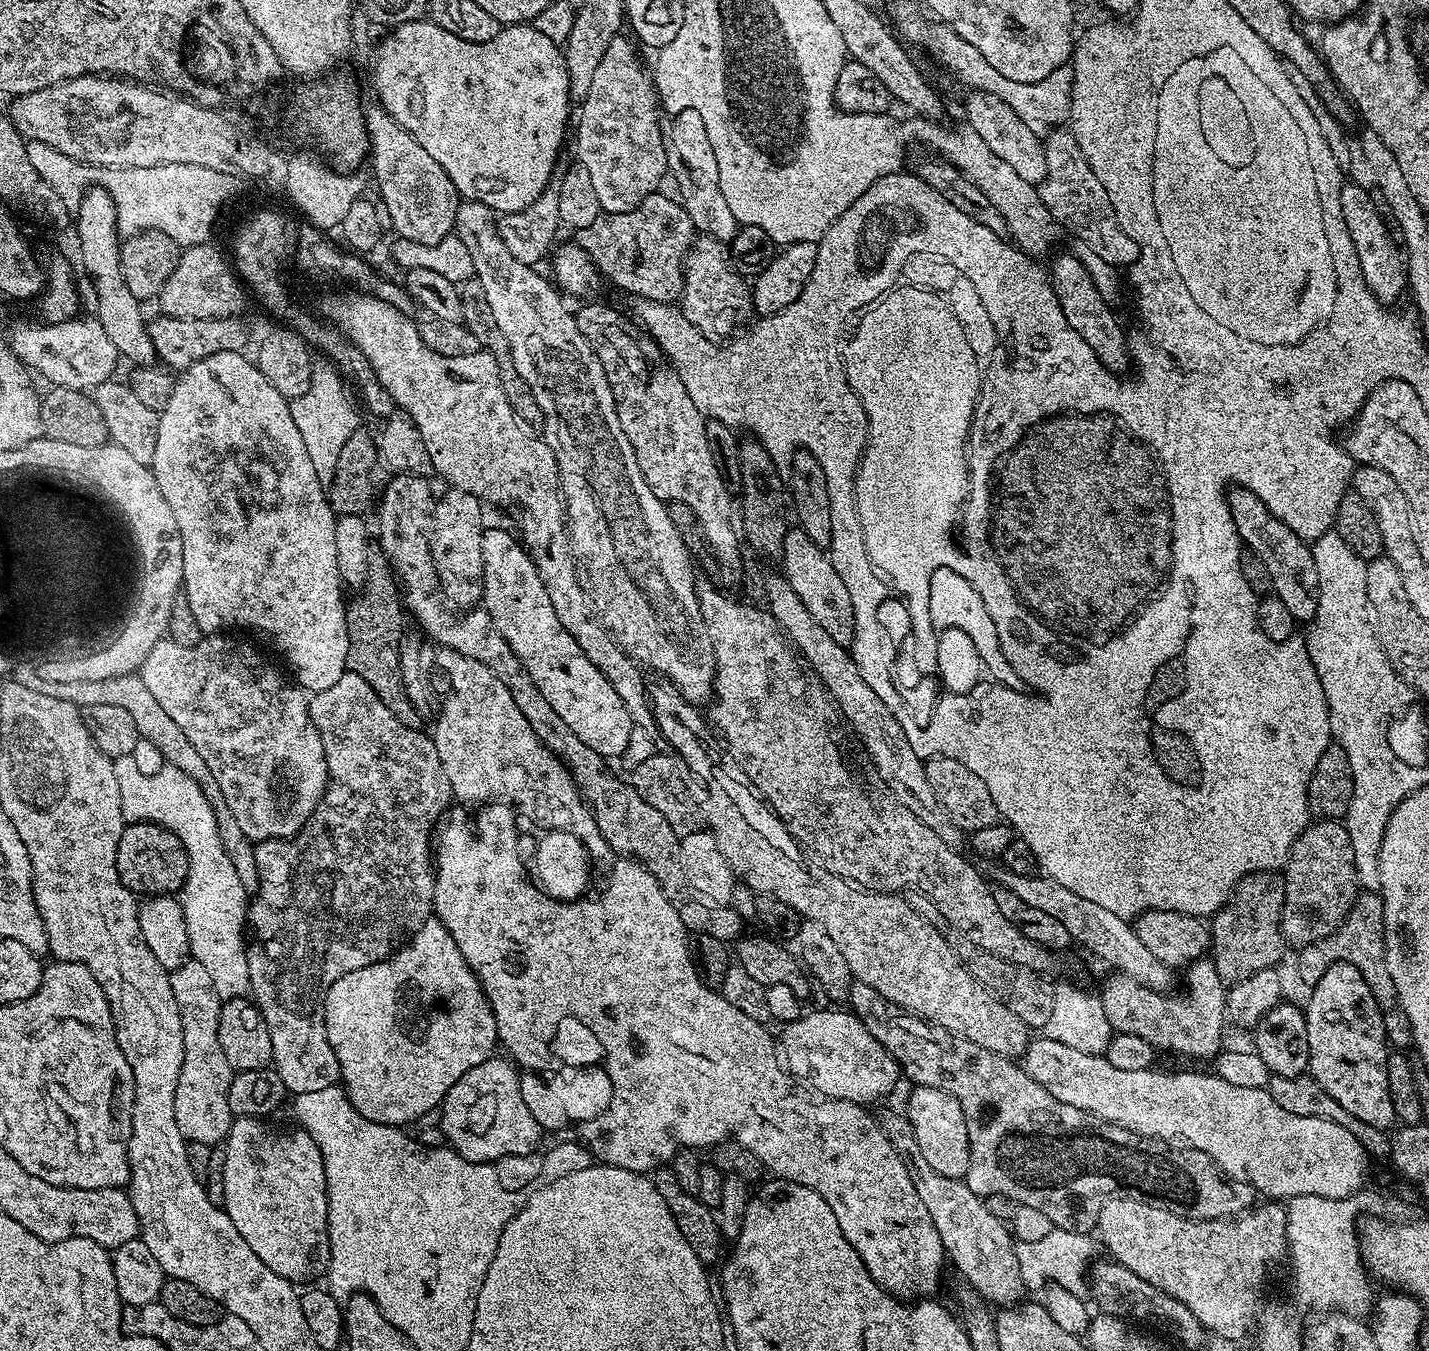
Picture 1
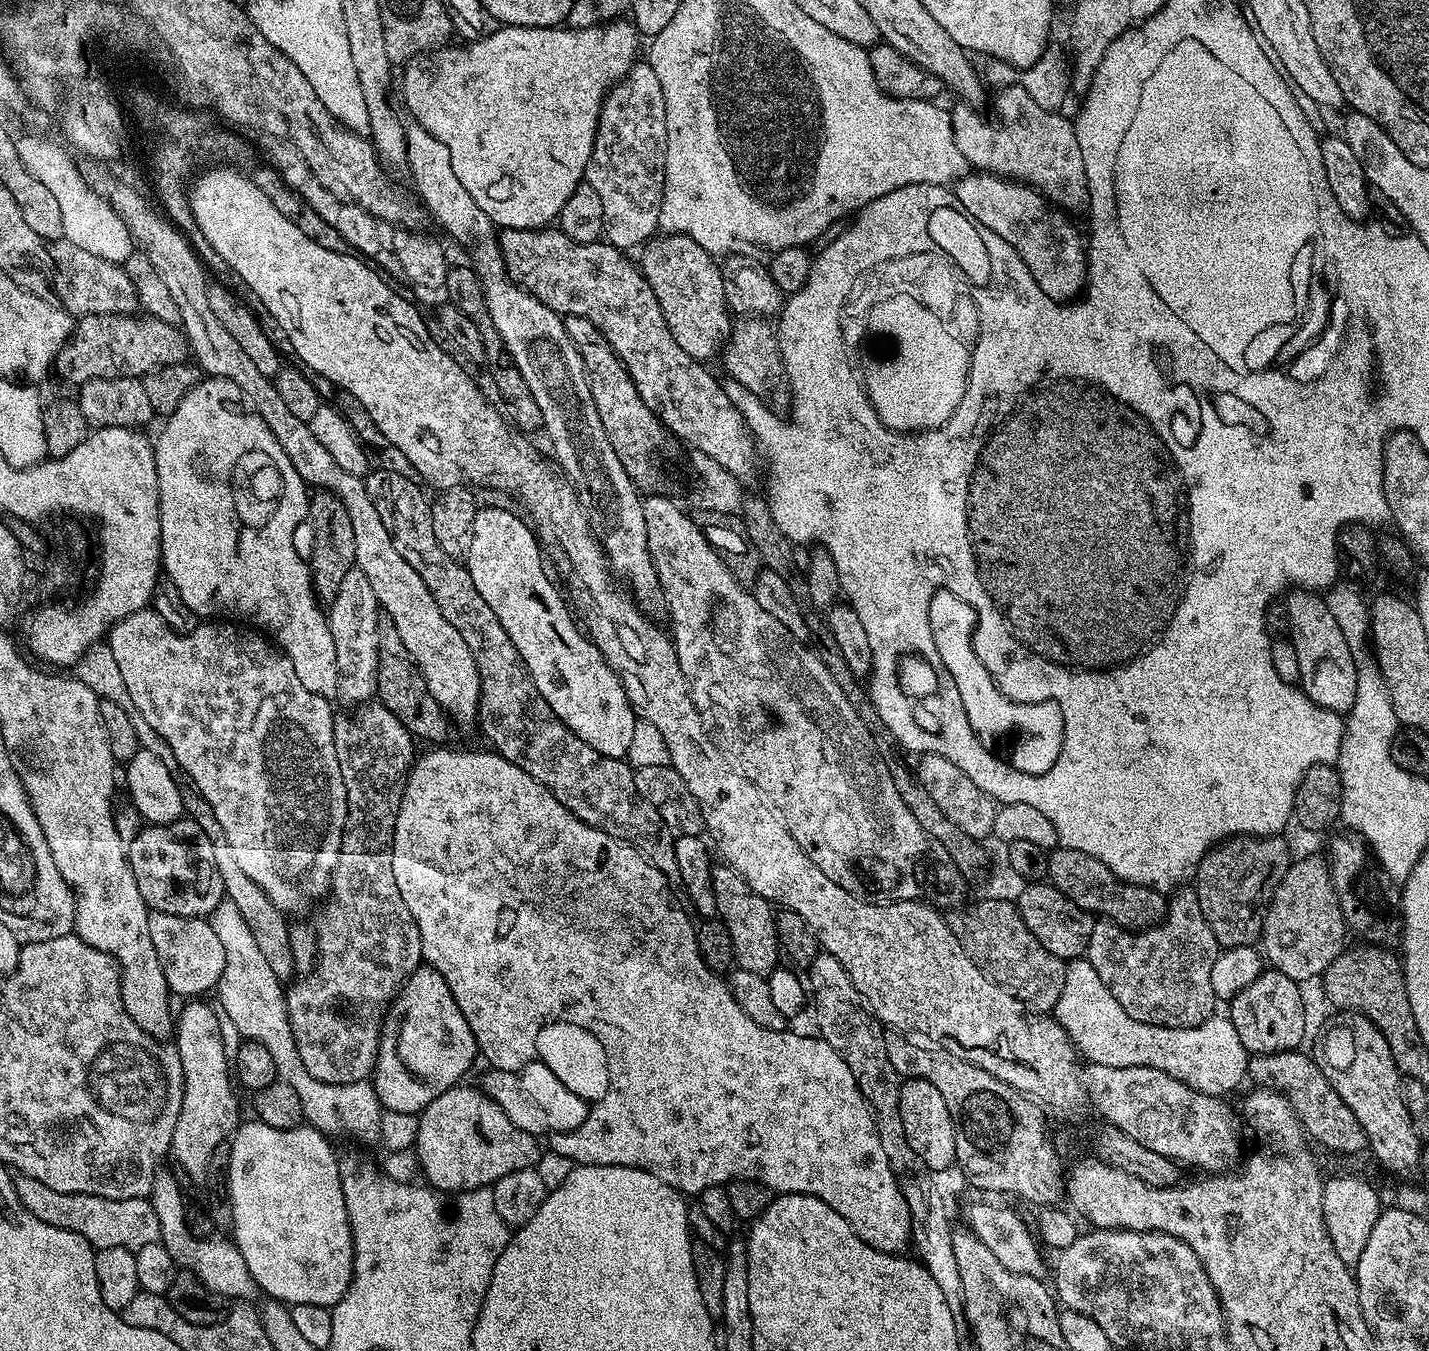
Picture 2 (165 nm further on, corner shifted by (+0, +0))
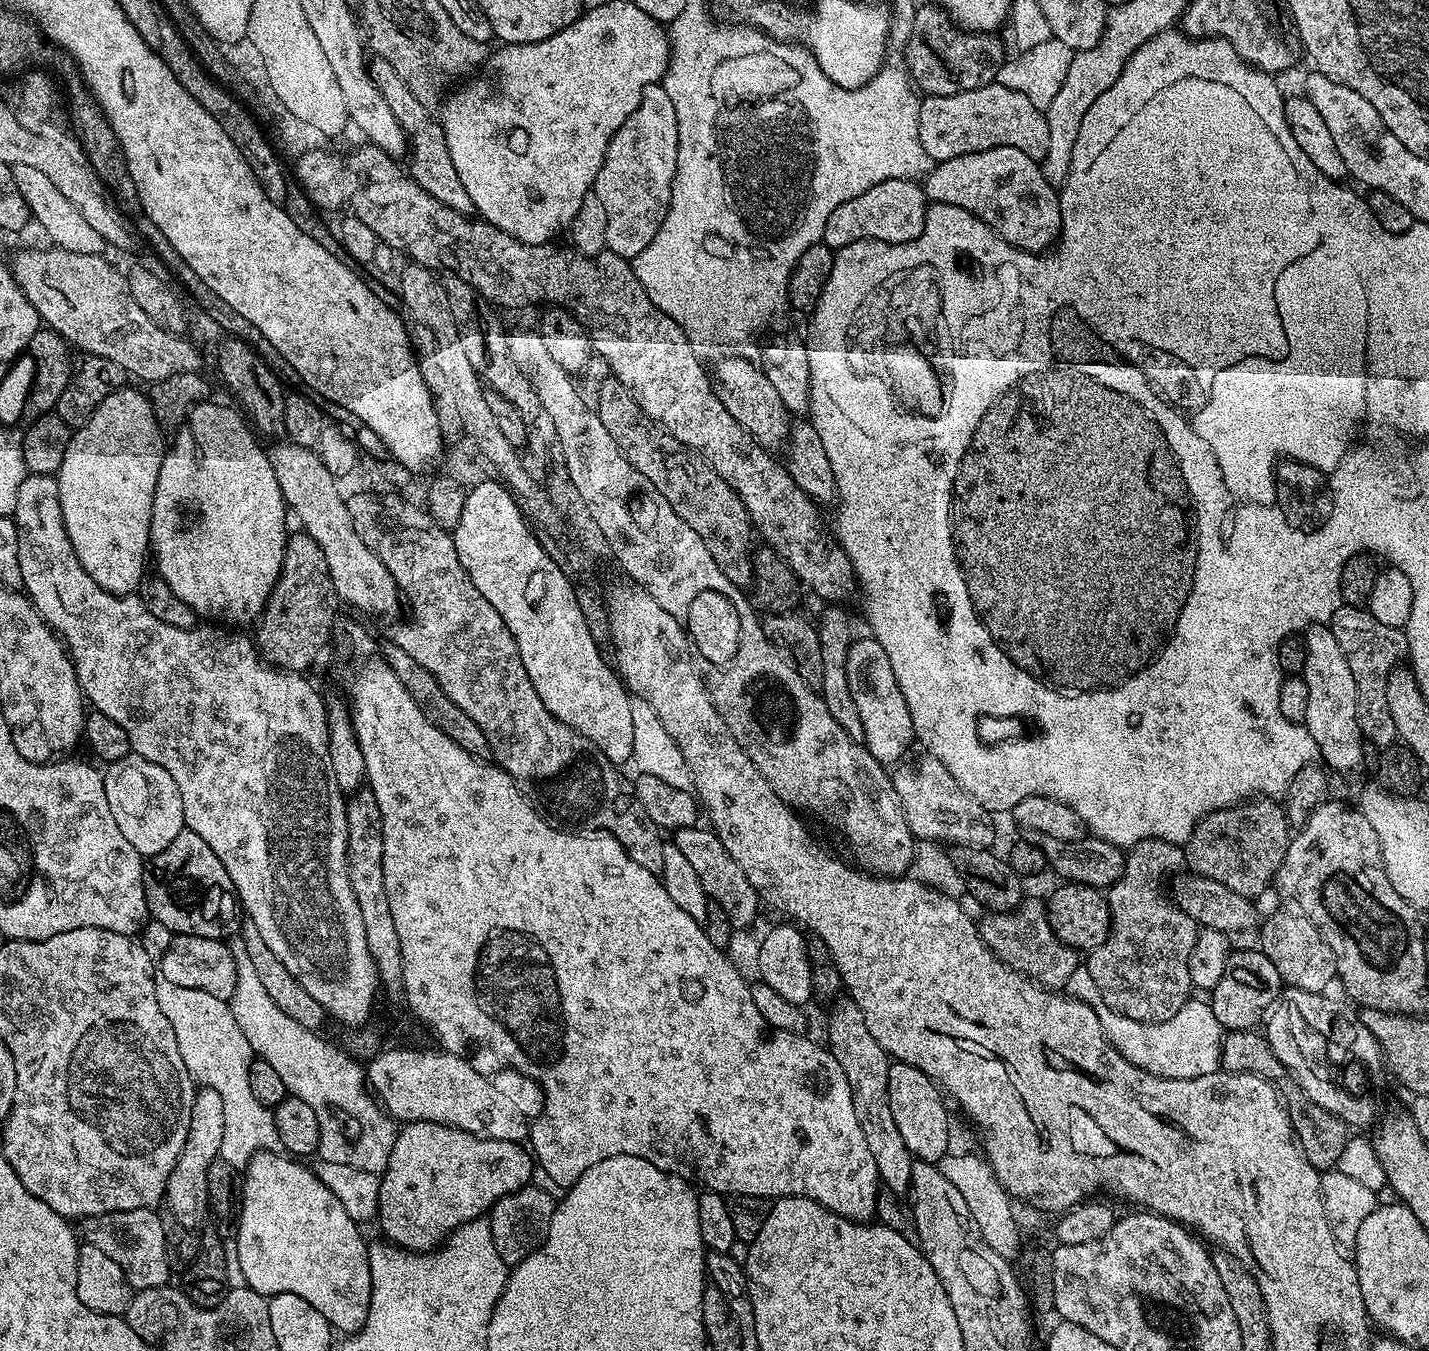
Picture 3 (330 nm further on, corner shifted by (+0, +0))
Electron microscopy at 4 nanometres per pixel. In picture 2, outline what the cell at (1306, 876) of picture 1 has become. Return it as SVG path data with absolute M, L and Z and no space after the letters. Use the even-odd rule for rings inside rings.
M1325 857L1293 859L1282 882L1270 897L1264 913L1262 956L1273 969L1297 982L1323 977L1326 969L1345 951L1346 925Z

